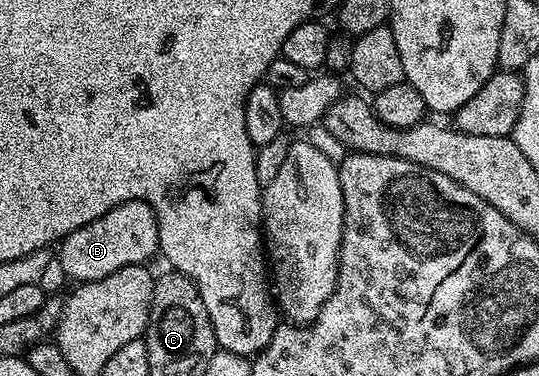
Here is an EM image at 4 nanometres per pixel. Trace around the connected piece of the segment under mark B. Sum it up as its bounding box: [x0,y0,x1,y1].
[61,198,161,283]

